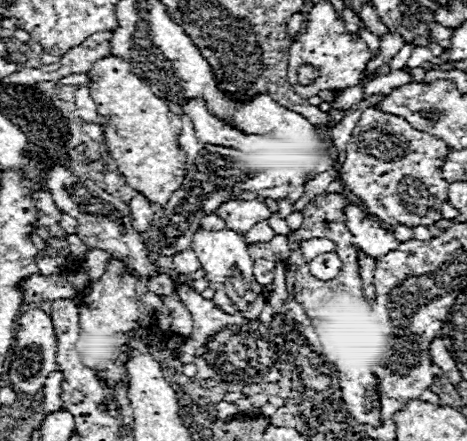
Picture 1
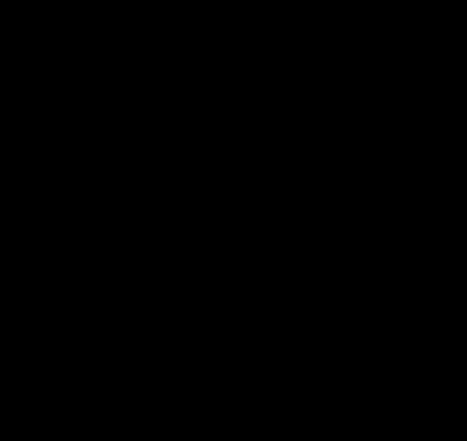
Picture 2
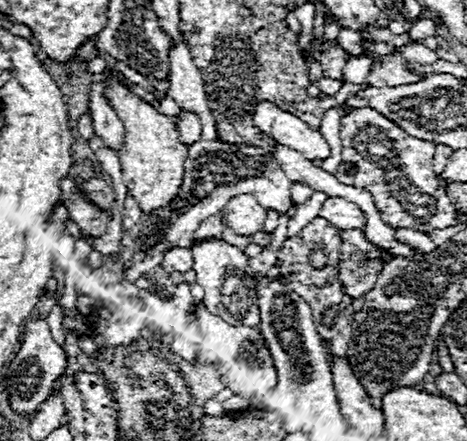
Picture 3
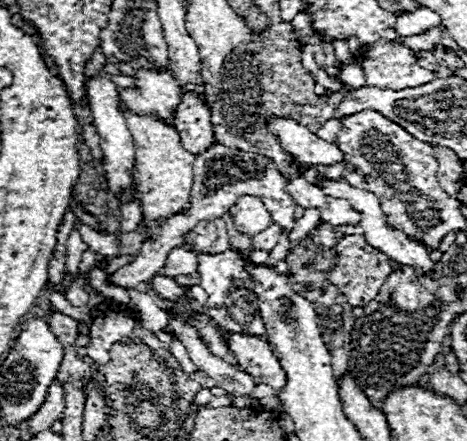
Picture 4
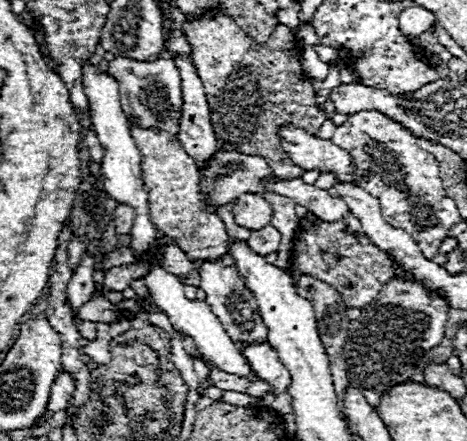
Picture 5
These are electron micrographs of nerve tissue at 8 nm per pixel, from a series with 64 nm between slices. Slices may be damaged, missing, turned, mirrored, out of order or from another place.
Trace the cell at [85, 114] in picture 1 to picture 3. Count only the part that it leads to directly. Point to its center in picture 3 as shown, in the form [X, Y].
[84, 126]

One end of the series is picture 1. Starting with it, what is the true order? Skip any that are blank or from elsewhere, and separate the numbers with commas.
1, 3, 4, 5

